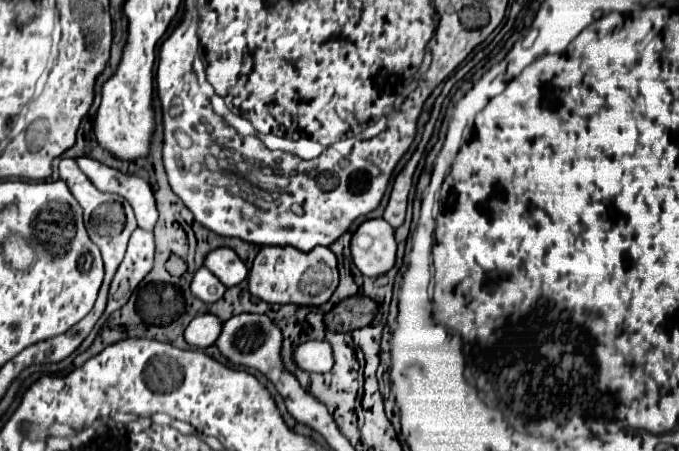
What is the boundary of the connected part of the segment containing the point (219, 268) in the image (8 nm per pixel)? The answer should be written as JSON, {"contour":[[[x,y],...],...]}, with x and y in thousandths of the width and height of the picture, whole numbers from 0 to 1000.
{"contour":[[[325,545],[320,554],[311,554],[302,568],[299,581],[302,594],[308,594],[334,639],[355,630],[364,616],[364,594],[355,581],[355,572],[334,545]]]}

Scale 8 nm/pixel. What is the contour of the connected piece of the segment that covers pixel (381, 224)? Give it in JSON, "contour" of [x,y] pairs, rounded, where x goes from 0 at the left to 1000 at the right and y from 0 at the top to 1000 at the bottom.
{"contour":[[[535,488],[517,523],[517,568],[538,612],[558,612],[579,594],[585,541],[579,506],[564,488]]]}

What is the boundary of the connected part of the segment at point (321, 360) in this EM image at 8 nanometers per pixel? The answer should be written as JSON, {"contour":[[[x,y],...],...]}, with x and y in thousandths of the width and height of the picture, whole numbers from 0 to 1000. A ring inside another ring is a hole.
{"contour":[[[455,754],[432,772],[432,803],[449,825],[485,825],[490,816],[487,767],[479,754]]]}

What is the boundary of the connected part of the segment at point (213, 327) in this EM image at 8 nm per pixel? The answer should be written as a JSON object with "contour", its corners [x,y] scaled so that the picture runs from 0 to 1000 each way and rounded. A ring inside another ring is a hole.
{"contour":[[[299,696],[281,710],[281,718],[270,736],[270,749],[278,767],[302,776],[320,754],[323,736],[325,736],[325,710],[317,705],[314,696]]]}

